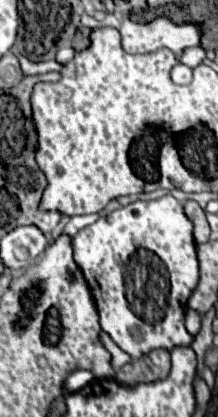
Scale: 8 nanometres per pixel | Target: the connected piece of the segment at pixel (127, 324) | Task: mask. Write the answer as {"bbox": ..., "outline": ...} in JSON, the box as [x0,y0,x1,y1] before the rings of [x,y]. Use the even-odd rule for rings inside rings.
{"bbox":[73,194,199,358],"outline":[[[171,194],[157,200],[137,200],[101,216],[97,222],[73,236],[73,250],[75,262],[95,296],[103,332],[107,332],[121,350],[125,350],[131,358],[139,358],[155,348],[173,350],[175,346],[191,346],[195,336],[185,328],[185,306],[199,282],[199,264],[193,224],[185,216],[183,206]]]}

